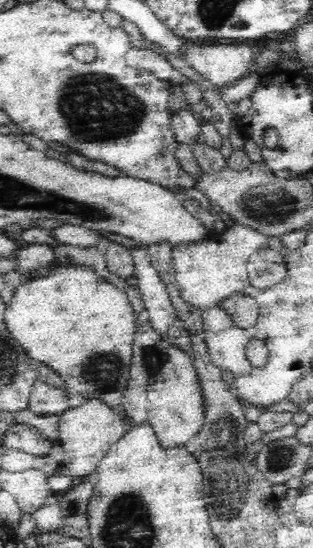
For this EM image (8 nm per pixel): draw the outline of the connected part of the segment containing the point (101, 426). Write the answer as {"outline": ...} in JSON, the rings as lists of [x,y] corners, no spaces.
{"outline":[[[96,398],[85,399],[82,405],[66,409],[59,417],[58,443],[65,451],[62,465],[76,479],[97,473],[97,467],[110,444],[118,441],[128,429],[124,419],[112,407]]]}

